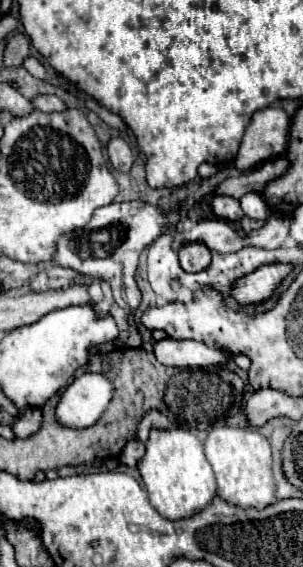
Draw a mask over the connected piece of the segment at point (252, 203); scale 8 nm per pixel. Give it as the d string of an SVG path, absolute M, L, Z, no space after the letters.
M258 193L242 195L242 197L240 197L240 203L242 203L244 213L246 213L248 217L252 217L252 219L268 219L268 215L270 215L268 205L264 203L264 199L262 199Z

